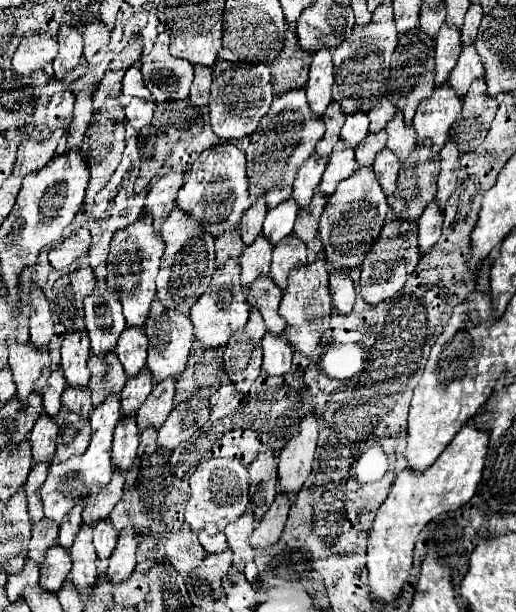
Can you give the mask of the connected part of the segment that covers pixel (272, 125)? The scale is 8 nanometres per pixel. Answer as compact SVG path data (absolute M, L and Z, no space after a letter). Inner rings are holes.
M293 88L273 100L269 112L259 122L257 130L251 136L251 144L245 152L247 156L247 178L249 178L249 194L253 200L263 198L267 208L275 208L291 196L291 186L297 170L307 162L313 154L317 142L323 138L323 122L321 118L313 118L303 88ZM287 136L299 136L299 142L285 144Z

